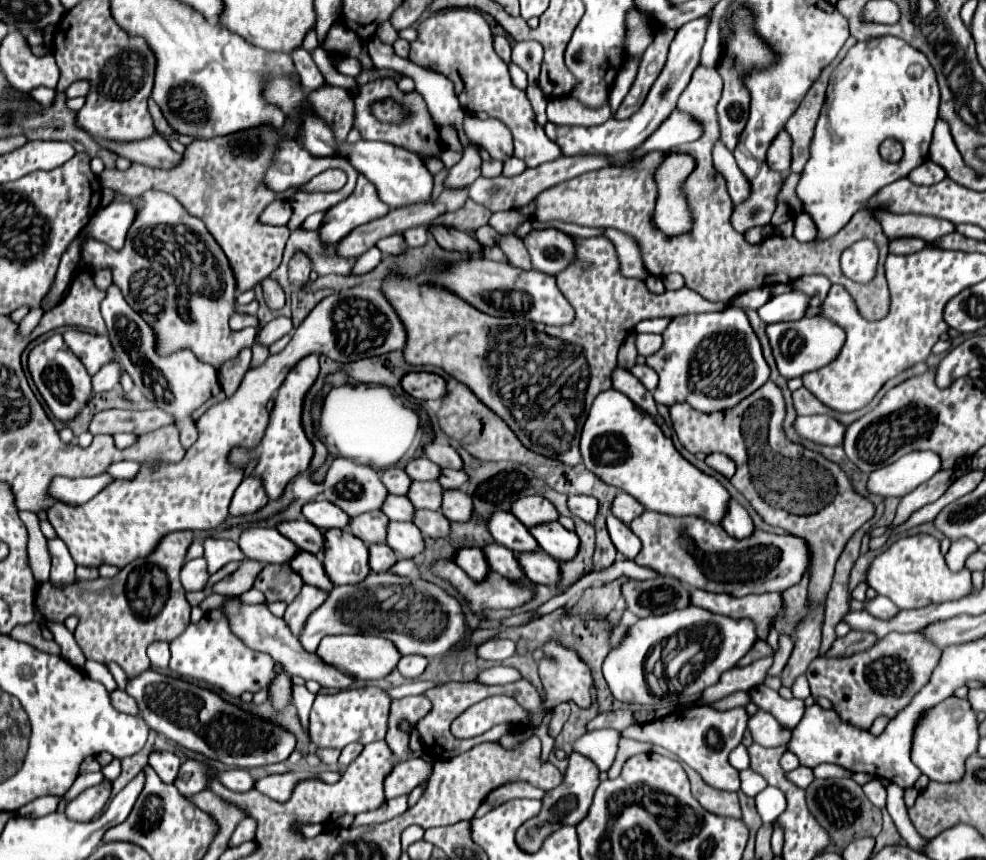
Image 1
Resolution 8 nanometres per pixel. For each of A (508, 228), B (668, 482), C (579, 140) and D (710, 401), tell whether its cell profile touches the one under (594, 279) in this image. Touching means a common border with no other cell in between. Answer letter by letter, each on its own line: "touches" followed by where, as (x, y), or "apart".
A: apart
B: touches (586, 420)
C: apart
D: touches (698, 313)

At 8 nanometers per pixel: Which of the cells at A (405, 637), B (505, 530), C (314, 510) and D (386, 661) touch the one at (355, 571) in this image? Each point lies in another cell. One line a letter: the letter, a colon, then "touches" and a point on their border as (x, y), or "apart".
A: touches (353, 583)
B: apart
C: touches (336, 528)
D: apart

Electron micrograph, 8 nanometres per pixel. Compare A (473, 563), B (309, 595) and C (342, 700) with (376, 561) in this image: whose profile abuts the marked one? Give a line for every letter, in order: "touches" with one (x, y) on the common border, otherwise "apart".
A: apart
B: apart
C: apart

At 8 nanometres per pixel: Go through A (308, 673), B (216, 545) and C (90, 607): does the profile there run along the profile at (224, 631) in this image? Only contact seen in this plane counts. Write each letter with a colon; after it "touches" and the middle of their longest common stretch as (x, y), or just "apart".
A: touches (242, 639)
B: apart
C: touches (181, 633)

